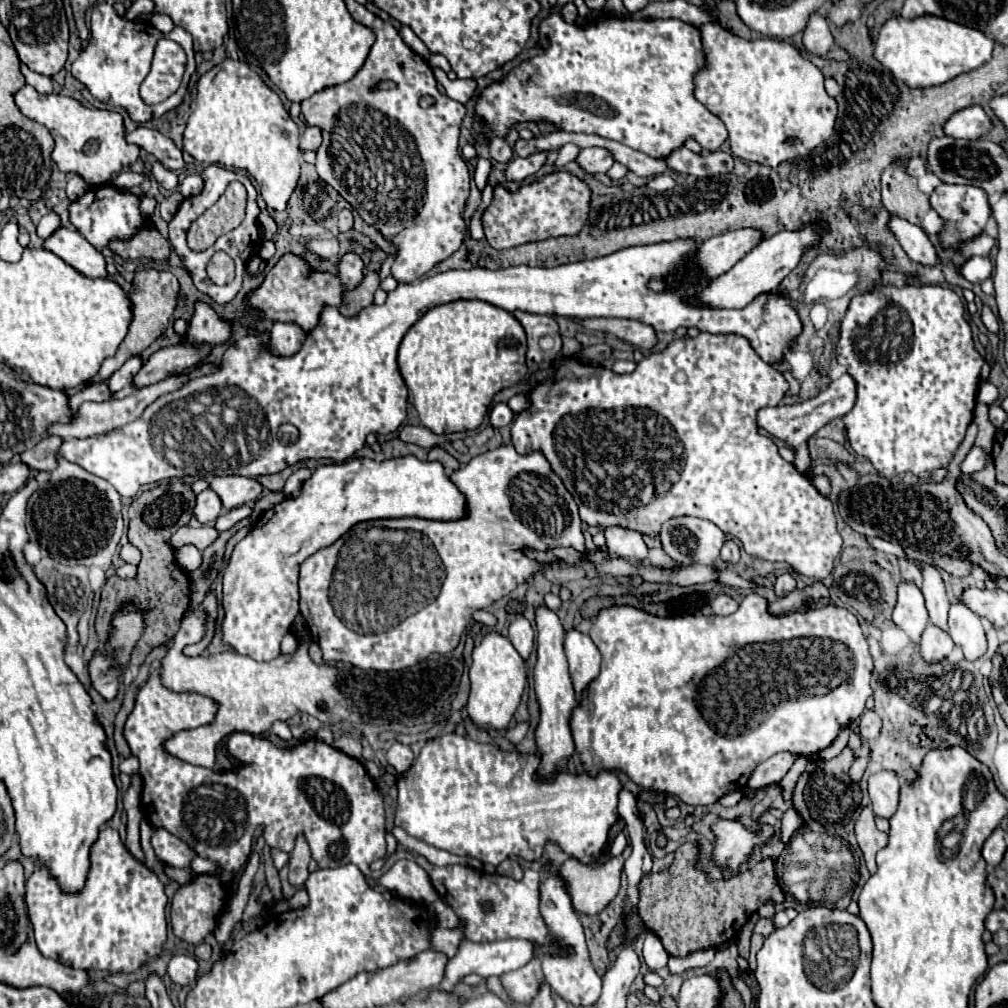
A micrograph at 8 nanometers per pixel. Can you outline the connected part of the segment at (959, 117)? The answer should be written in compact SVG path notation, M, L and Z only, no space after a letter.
M975 105L975 107L965 107L955 111L943 125L945 135L949 137L959 137L959 139L979 139L985 135L991 127L989 117L985 111Z

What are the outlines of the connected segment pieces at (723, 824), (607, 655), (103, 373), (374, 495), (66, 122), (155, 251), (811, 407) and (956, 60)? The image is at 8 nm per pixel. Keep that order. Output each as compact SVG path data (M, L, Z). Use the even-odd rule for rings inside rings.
M719 821L713 827L715 839L715 857L713 861L721 867L737 869L739 863L753 853L755 847L761 847L767 837L771 837L771 827L763 827L761 833L749 833L739 821Z
M751 593L743 597L739 609L727 617L719 615L683 615L683 617L657 617L651 613L645 613L635 607L609 607L601 609L601 613L595 617L593 627L589 631L591 641L601 651L603 663L599 677L587 687L583 701L577 705L577 709L571 715L571 731L575 749L583 761L583 767L589 773L597 773L603 769L623 769L629 779L645 789L665 791L671 795L677 795L683 803L691 805L707 805L717 803L723 795L727 795L731 789L739 791L747 785L747 779L751 777L753 769L769 759L771 755L779 751L791 751L795 755L817 755L825 747L829 747L835 737L841 733L841 729L849 727L851 721L859 719L865 711L865 701L873 695L871 689L871 675L873 675L873 659L869 653L867 637L863 635L857 617L843 609L843 607L815 607L809 611L795 611L789 615L775 615L769 609L769 601L757 593Z
M143 269L135 275L133 279L133 291L129 293L129 299L133 303L133 321L129 325L129 333L123 339L123 343L119 345L115 357L107 359L101 365L101 371L95 375L93 381L107 381L113 371L117 371L129 357L139 355L143 349L147 349L157 337L161 337L165 333L165 329L169 327L171 315L177 307L179 301L179 281L171 271L157 271L157 269Z
M413 455L407 457L397 457L397 459L385 459L385 461L373 461L373 459L349 459L343 463L331 463L331 465L319 465L311 479L307 479L307 483L303 483L303 491L299 493L299 497L287 497L283 499L279 505L275 505L271 511L267 511L255 525L253 529L247 533L245 539L241 539L233 553L231 559L225 567L223 573L223 609L225 609L225 617L221 621L221 631L223 631L223 643L229 645L233 651L247 655L255 661L271 661L279 655L279 643L283 639L283 635L291 629L291 623L295 619L295 615L299 613L299 591L297 591L297 577L299 577L299 565L311 557L313 553L317 553L323 547L333 545L343 533L347 533L355 523L359 521L369 521L369 519L397 519L397 517L423 517L423 519L437 519L437 521L453 521L453 519L461 519L465 515L465 497L463 493L459 493L459 489L449 481L445 469L441 463L429 463L429 461L419 461Z
M25 85L21 91L15 93L15 103L23 115L37 123L43 123L51 131L55 139L55 149L51 157L57 167L65 173L81 175L91 187L109 181L113 173L123 171L123 167L129 167L139 159L139 147L125 141L123 117L117 111L89 109L67 95L41 95L31 85Z
M145 221L131 239L113 239L109 249L125 259L147 257L163 263L169 259L171 243L163 233L159 233L159 229L151 221Z
M845 373L839 379L831 381L827 385L827 389L823 389L817 397L813 397L813 399L809 399L805 403L799 403L799 405L777 405L777 407L763 407L763 409L759 409L757 423L769 435L787 441L791 447L797 447L797 457L795 457L793 465L801 473L805 473L809 469L809 465L811 465L811 459L809 459L809 453L807 453L807 439L817 429L827 425L829 421L833 421L837 417L845 417L853 409L853 405L855 405L855 381L853 381L851 375Z
M891 15L879 29L875 57L909 87L931 87L977 69L989 61L991 51L993 39L973 27L963 27L937 15L923 15L923 19L899 19L899 15Z

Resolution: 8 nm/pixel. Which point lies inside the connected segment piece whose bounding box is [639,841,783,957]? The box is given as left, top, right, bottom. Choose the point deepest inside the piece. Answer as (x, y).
(688, 912)

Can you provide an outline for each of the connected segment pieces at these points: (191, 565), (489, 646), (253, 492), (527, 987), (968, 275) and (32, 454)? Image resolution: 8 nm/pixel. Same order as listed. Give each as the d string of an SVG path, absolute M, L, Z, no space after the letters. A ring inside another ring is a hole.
M183 545L183 547L175 549L175 563L179 563L179 567L183 567L185 571L193 571L201 565L201 555L199 555L197 547Z
M489 633L481 645L473 649L473 663L469 671L471 679L471 695L467 703L467 713L471 723L477 729L495 729L495 731L505 731L521 703L521 695L525 691L527 683L526 662L521 659L521 655L515 651L509 639Z
M229 475L229 477L215 477L209 481L209 489L215 491L223 503L223 511L241 507L249 501L255 501L261 493L261 485L255 479Z
M533 959L521 969L511 971L509 975L501 977L501 983L507 989L509 997L517 1003L529 1003L535 997L541 981L543 981L543 971L541 971L539 959Z
M969 257L961 267L957 267L957 273L971 283L981 283L991 277L991 261L987 257Z
M49 435L43 441L39 441L33 449L25 451L21 455L21 459L31 469L37 469L37 471L53 471L57 467L57 457L59 457L57 453L59 453L61 443L63 443L63 439L59 439L55 435Z

